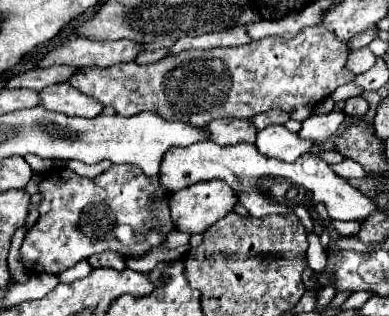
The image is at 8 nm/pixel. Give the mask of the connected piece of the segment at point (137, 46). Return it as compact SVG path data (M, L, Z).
M71 39L61 47L49 51L39 67L53 65L71 65L71 67L111 67L121 61L135 61L137 53L143 51L145 43L137 43L131 39L119 41L91 41L91 39Z

